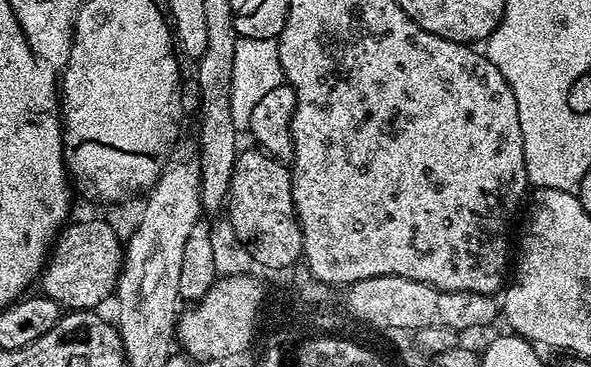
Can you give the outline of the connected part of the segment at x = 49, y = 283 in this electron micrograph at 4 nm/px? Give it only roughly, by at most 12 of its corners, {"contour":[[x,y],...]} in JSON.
{"contour":[[100,219],[69,222],[38,280],[68,311],[116,290],[122,239]]}

